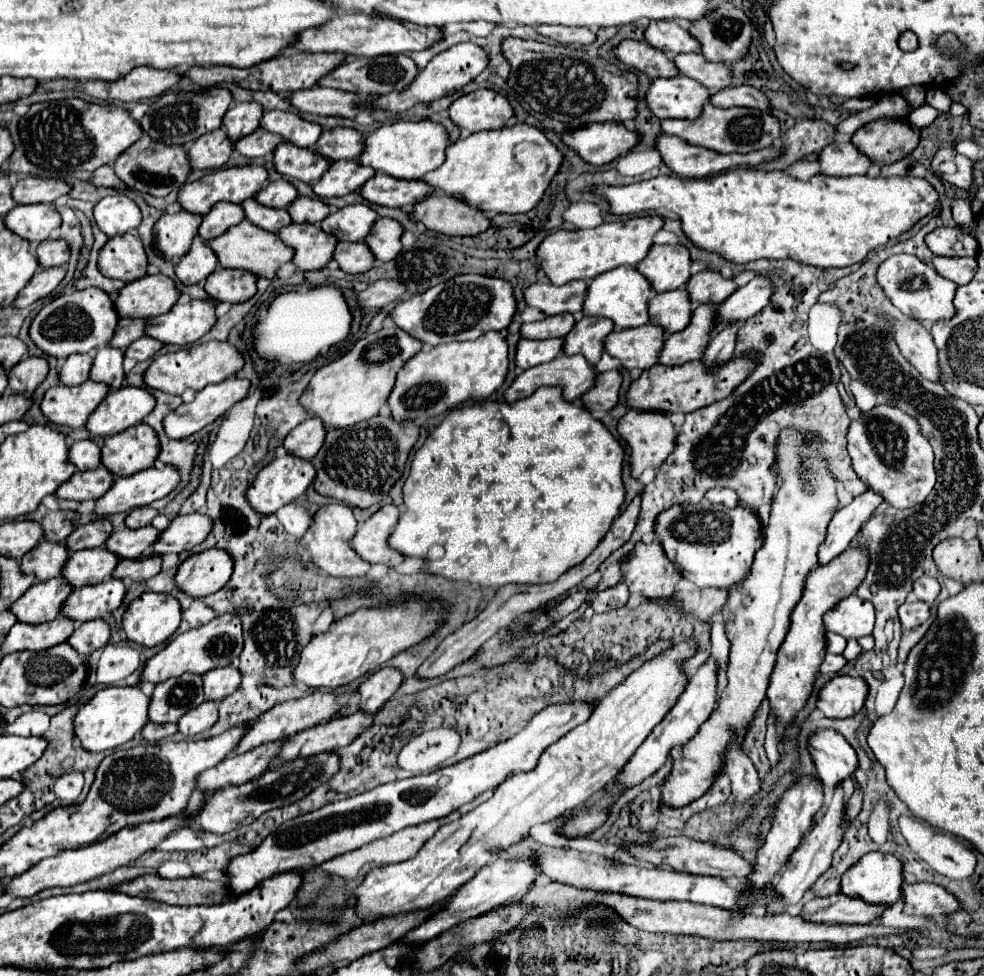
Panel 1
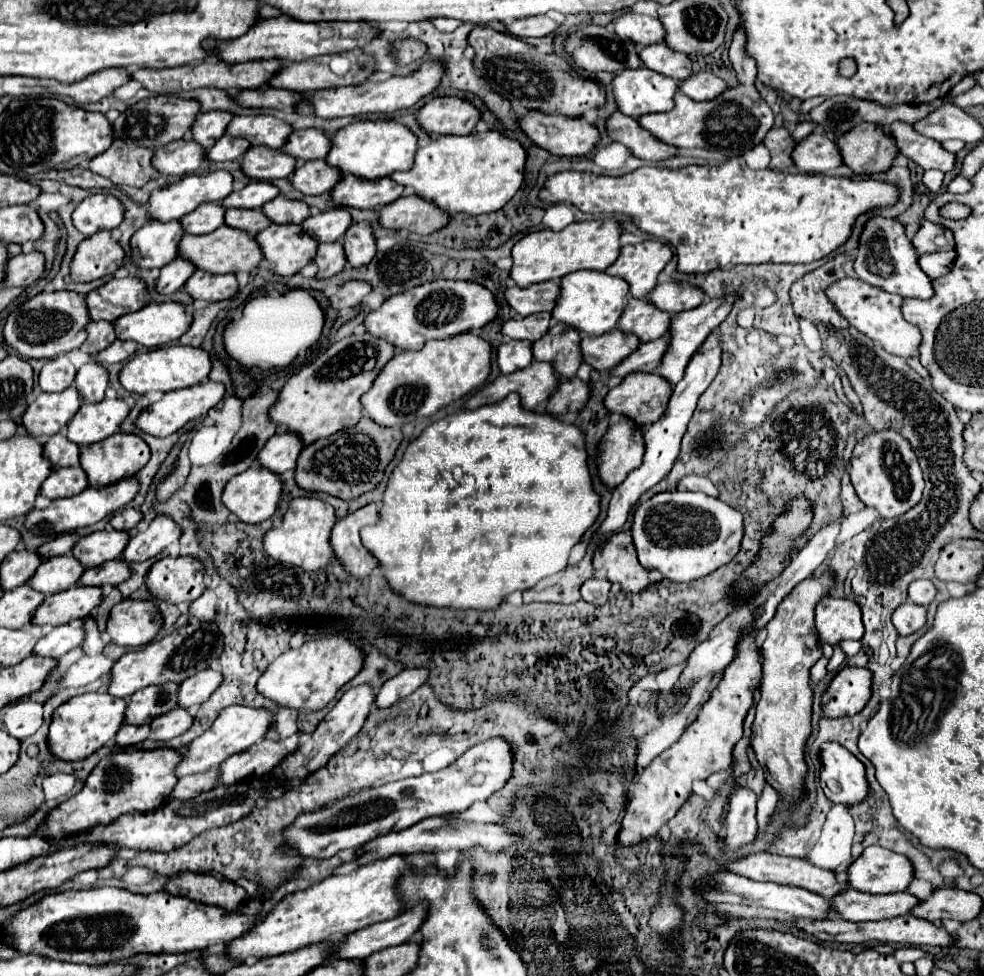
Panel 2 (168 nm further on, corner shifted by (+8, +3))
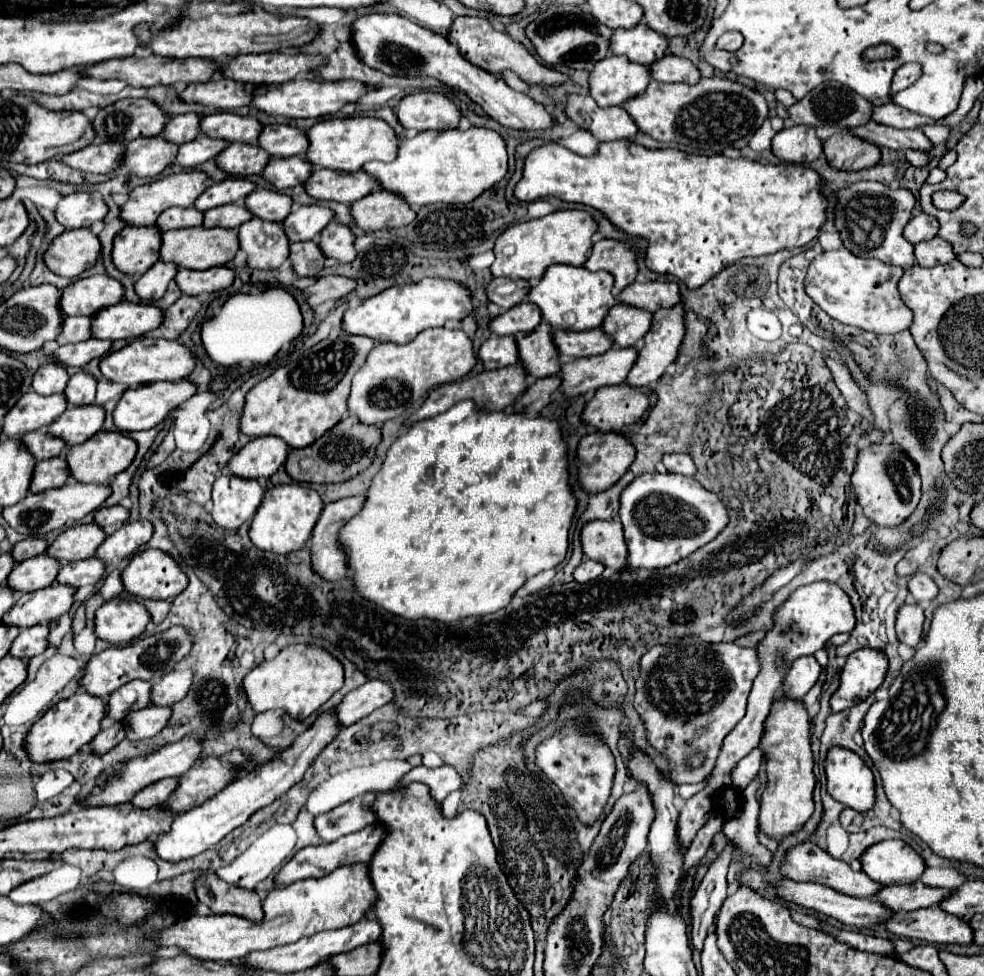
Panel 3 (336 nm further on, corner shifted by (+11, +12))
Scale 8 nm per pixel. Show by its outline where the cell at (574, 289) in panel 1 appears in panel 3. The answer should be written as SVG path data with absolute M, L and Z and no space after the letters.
M493 278L487 288L489 302L495 302L499 308L509 310L515 304L525 300L525 294L529 292L529 284L525 280L511 280L511 278Z

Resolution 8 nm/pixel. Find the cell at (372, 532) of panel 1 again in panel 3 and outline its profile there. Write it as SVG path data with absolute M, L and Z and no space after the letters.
M351 496L323 508L311 534L311 568L325 580L341 580L347 574L345 554L339 548L339 530L363 506L365 496Z

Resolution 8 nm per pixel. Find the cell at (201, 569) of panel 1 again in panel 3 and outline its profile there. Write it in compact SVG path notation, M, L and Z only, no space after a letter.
M143 550L121 572L125 592L145 600L169 600L187 586L179 564L161 550Z

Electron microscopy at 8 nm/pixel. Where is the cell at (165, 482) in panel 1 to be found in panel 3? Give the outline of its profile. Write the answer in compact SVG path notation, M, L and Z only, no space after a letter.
M69 478L69 482L65 482L65 486L59 486L57 490L45 490L41 494L29 494L19 504L7 506L1 514L13 530L17 530L25 536L43 536L51 530L57 530L57 528L63 528L63 526L69 526L69 524L81 520L89 512L95 512L109 498L109 494L111 494L109 486L81 484L81 482L75 482Z

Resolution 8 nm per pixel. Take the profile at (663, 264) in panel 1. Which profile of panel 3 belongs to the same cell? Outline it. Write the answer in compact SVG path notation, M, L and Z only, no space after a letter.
M599 240L591 246L591 254L583 268L597 272L611 272L615 278L615 288L623 290L637 276L637 256L635 252L617 240Z

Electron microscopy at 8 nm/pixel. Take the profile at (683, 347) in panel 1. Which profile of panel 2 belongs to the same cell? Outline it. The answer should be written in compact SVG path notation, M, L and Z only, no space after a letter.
M670 335L666 337L660 337L656 341L648 341L648 343L642 343L628 359L626 363L622 363L620 367L616 367L612 371L614 377L624 377L632 371L646 371L646 373L656 373L658 367L660 367L660 359L664 357L664 349L668 347L670 343Z

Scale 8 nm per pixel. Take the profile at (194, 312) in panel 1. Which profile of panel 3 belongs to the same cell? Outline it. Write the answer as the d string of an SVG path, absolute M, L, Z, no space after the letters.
M121 300L107 310L99 310L91 320L91 336L99 340L123 340L123 338L139 338L149 330L155 330L161 324L161 310L155 304L131 304Z

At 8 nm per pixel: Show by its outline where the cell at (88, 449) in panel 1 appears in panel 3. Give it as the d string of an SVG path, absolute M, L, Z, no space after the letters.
M35 430L21 438L21 444L27 452L35 456L35 460L47 460L53 456L59 456L65 448L65 444L59 438L53 438L47 434L47 430Z

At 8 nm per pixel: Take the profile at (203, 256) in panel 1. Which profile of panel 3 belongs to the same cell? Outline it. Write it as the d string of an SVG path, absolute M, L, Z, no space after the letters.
M155 262L137 282L135 282L135 292L141 300L159 300L169 282L175 278L177 266L169 266L169 262Z

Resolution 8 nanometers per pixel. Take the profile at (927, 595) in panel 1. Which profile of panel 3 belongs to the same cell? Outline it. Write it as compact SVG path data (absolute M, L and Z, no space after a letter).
M915 574L909 580L909 592L919 604L927 604L939 594L939 588L927 574Z

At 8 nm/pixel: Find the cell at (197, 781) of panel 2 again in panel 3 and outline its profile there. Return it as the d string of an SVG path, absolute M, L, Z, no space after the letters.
M165 778L161 782L155 782L143 790L139 790L131 804L137 806L137 808L153 808L153 806L159 806L159 804L165 804L165 798L169 798L169 790L173 790L173 786L177 786L177 780L175 778Z

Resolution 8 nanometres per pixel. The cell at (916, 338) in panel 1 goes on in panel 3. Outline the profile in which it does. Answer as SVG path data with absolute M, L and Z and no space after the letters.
M839 248L817 254L809 264L803 284L807 296L831 318L875 334L897 334L907 330L913 320L913 312L901 300L897 290L901 276L903 270L899 266L885 264L877 258L861 258L847 248Z

